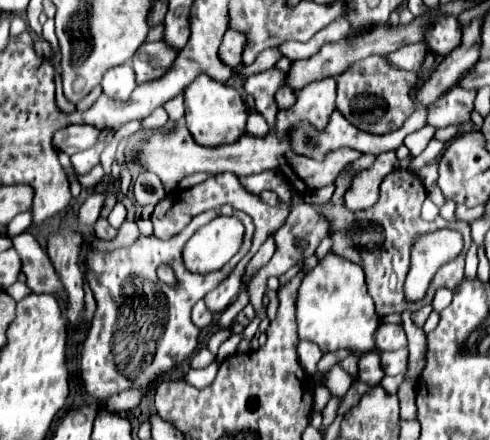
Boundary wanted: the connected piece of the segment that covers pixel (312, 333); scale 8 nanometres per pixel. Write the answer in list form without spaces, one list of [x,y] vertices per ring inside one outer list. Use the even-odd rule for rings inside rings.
[[[334,252],[326,254],[316,268],[312,268],[298,289],[296,302],[296,322],[300,340],[310,340],[318,344],[322,352],[334,350],[352,350],[352,352],[370,352],[372,350],[372,332],[380,318],[374,312],[372,298],[368,294],[364,268],[356,262],[350,262]]]

